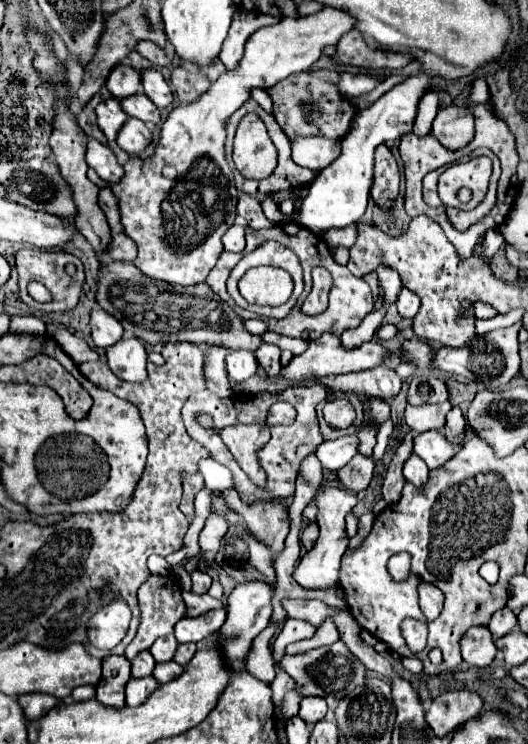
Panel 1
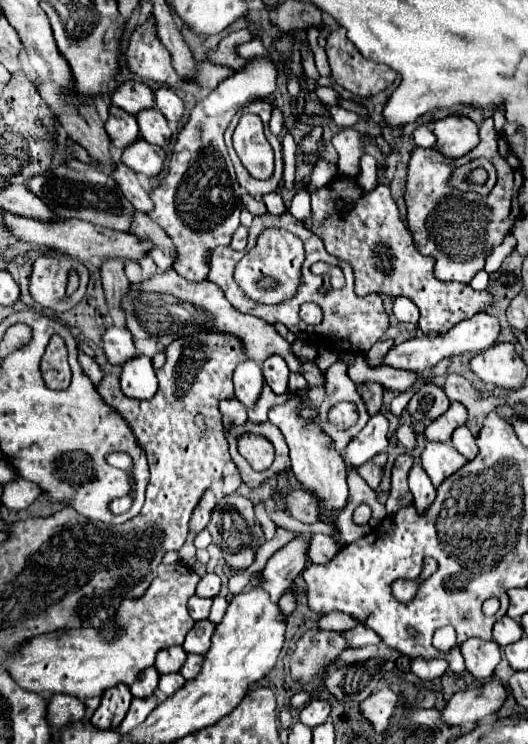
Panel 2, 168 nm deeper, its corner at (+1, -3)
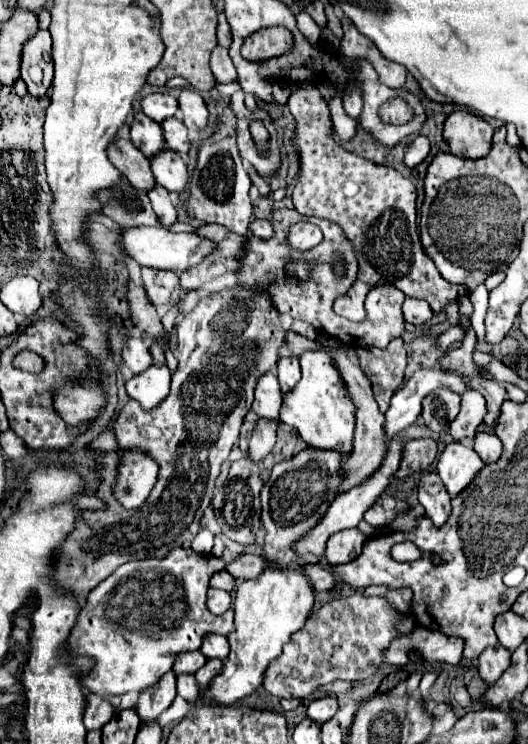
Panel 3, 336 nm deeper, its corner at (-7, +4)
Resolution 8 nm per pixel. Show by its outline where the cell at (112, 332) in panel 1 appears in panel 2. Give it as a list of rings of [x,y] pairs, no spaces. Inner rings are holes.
[[[108,328],[104,334],[104,350],[112,366],[124,366],[124,362],[136,358],[136,348],[132,334],[128,336],[128,328]]]

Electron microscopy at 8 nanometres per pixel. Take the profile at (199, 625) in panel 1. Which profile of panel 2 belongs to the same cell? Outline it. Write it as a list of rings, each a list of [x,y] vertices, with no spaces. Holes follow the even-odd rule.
[[[200,620],[196,622],[196,626],[188,632],[182,648],[188,652],[188,654],[206,654],[208,646],[210,646],[210,638],[212,638],[212,632],[214,632],[214,624],[208,622],[208,620]]]

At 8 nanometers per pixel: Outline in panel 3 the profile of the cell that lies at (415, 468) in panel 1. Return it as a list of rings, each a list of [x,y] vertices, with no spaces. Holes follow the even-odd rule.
[[[426,471],[418,485],[418,501],[434,525],[444,525],[450,515],[450,495],[444,491],[436,471]]]

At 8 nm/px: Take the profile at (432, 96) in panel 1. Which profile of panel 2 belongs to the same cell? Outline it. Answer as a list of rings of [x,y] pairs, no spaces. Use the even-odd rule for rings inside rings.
[[[424,124],[424,126],[418,126],[414,130],[414,144],[422,146],[422,148],[432,148],[436,142],[436,136],[432,134],[432,126],[430,124]]]

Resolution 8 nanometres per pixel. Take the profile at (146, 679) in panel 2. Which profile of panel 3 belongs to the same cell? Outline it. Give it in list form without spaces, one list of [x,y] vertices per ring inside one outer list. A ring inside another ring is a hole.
[[[168,671],[160,677],[160,683],[156,683],[156,687],[148,687],[140,693],[136,711],[142,721],[152,721],[164,709],[170,707],[170,703],[176,697],[176,679],[174,677],[176,677],[174,671]]]

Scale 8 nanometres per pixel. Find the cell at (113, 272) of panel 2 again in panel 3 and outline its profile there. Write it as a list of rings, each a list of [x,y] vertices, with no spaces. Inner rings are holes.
[[[132,279],[128,281],[126,301],[128,301],[128,307],[130,307],[134,327],[138,327],[144,335],[150,335],[150,337],[156,337],[156,335],[162,333],[160,317],[158,317],[154,305],[148,301],[148,295],[146,295],[144,287],[138,285]]]

